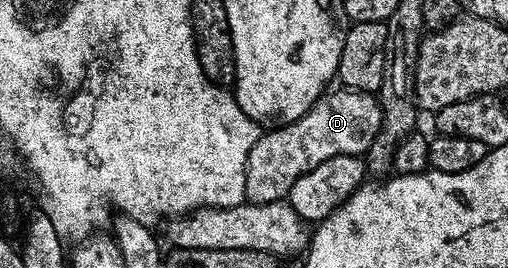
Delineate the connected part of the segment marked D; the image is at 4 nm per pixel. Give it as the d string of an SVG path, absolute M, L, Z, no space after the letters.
M339 87L338 92L327 90L296 122L266 130L259 135L256 146L248 154L246 163L246 200L255 204L270 204L273 200L286 200L296 178L308 170L316 170L320 162L337 156L361 157L372 146L376 134L382 130L382 108L378 105L377 95L368 92L354 92L350 88Z

